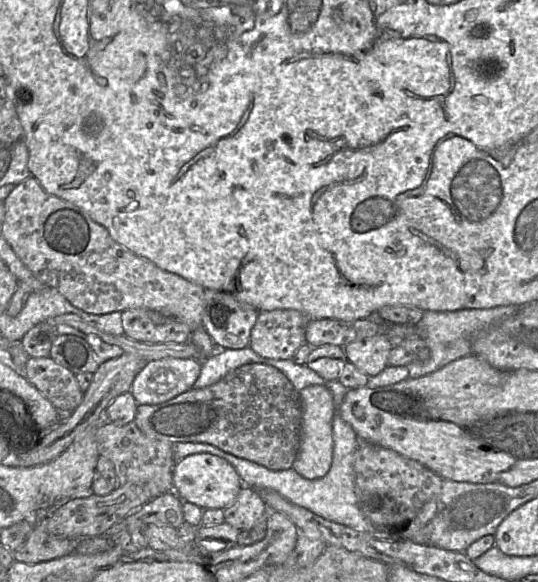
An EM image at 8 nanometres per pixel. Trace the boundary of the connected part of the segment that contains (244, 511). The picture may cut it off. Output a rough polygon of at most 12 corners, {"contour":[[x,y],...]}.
{"contour":[[243,484],[224,522],[244,531],[268,512],[257,490]]}

